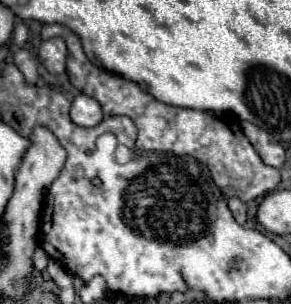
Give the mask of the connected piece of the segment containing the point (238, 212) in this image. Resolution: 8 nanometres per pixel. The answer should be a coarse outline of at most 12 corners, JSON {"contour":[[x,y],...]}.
{"contour":[[231,197],[229,209],[237,223],[245,223],[247,205]]}

